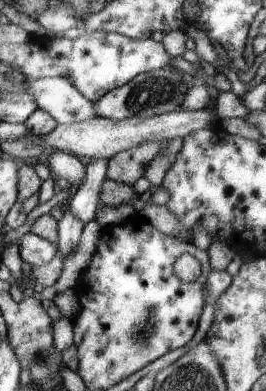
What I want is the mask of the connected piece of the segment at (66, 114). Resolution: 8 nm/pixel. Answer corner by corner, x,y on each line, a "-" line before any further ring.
29,77
25,82
29,94
38,104
38,109
50,113
60,124
83,122
98,116
95,105
86,96
82,95
68,78
38,78
34,80

